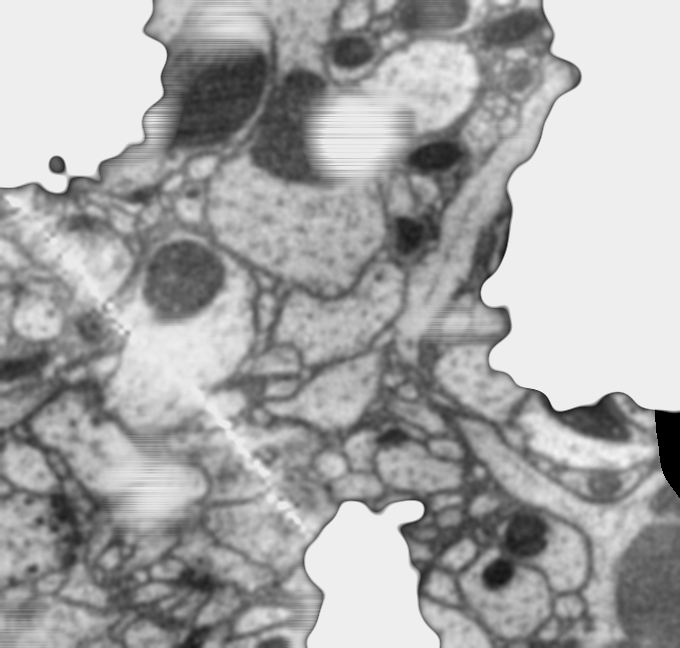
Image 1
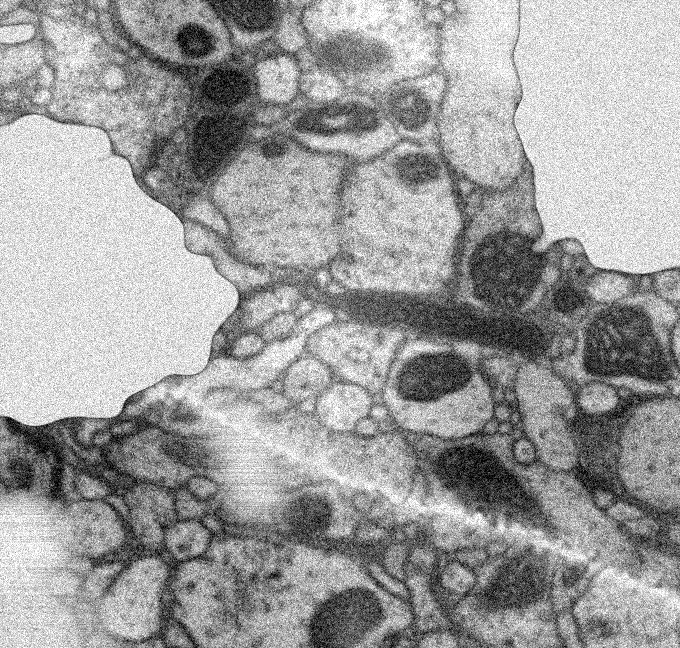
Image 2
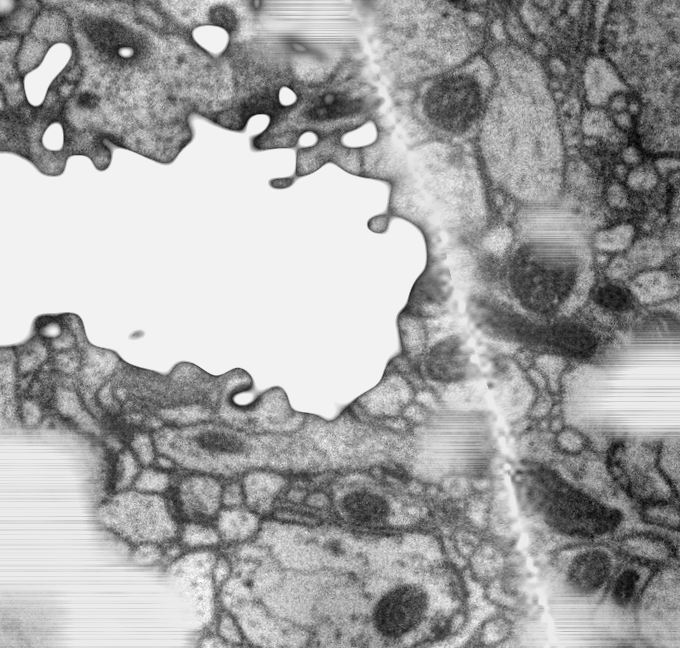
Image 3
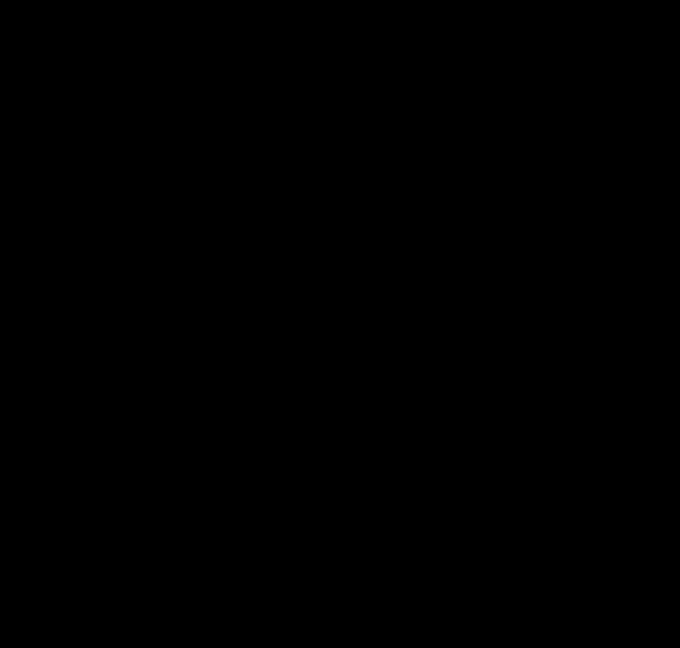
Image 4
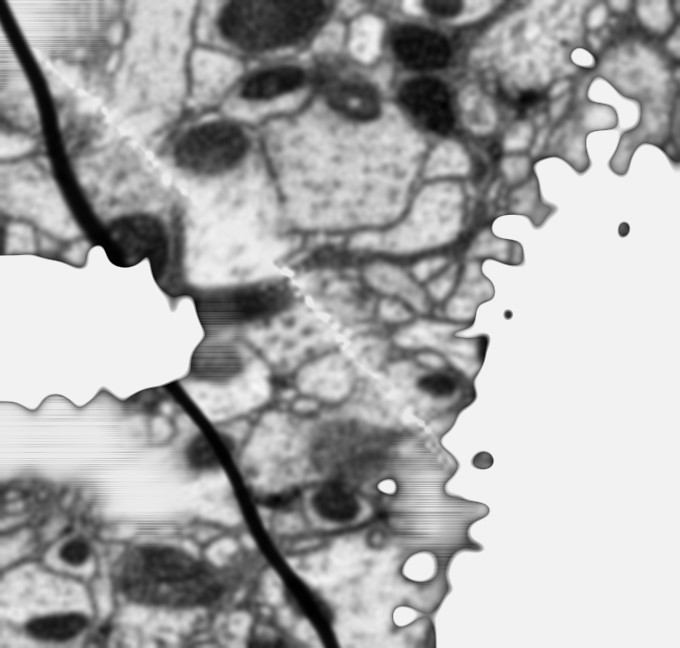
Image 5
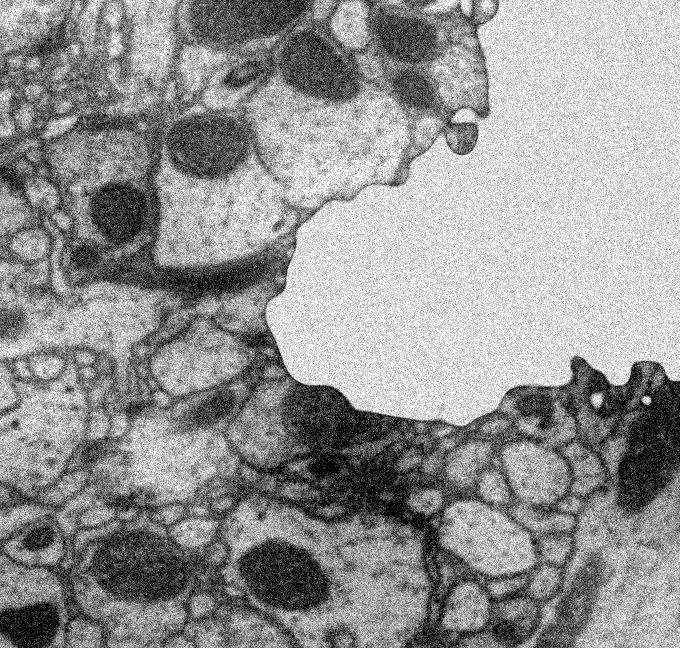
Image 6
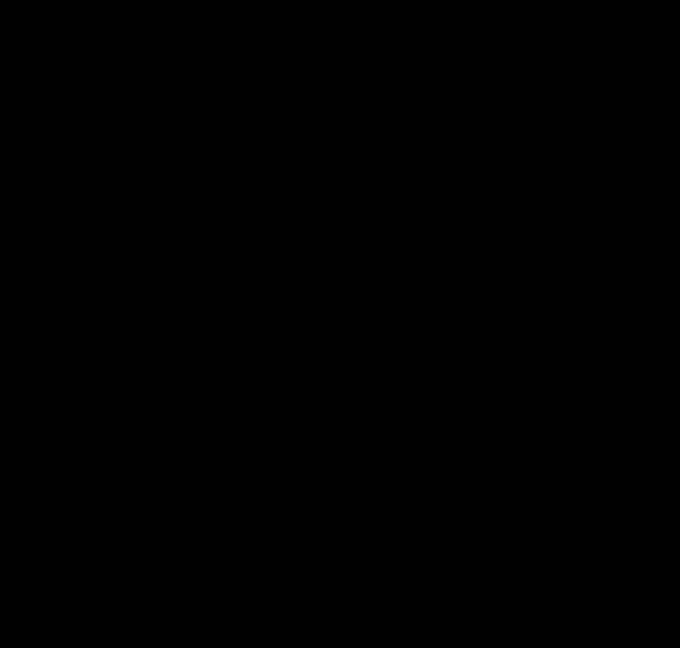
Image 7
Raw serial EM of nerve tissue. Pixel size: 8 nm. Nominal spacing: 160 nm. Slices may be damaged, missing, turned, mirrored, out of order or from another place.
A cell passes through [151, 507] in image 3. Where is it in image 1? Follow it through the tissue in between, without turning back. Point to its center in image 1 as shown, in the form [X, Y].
[513, 602]

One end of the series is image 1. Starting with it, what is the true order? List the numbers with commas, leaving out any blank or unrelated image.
1, 6, 5, 2, 3

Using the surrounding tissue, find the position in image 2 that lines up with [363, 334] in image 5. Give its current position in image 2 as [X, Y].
[274, 370]

